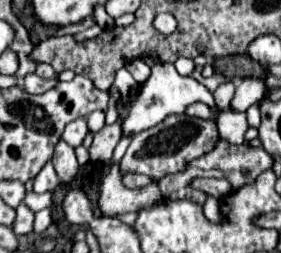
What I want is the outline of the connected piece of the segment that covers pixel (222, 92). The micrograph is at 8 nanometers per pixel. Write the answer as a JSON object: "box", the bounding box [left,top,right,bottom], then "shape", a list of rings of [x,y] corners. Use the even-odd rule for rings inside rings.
{"box":[214,81,236,113],"shape":[[[228,81],[224,85],[220,85],[216,91],[214,91],[214,101],[216,101],[216,109],[222,113],[226,109],[230,109],[230,101],[234,97],[234,89],[236,89],[236,83],[234,81]]]}

